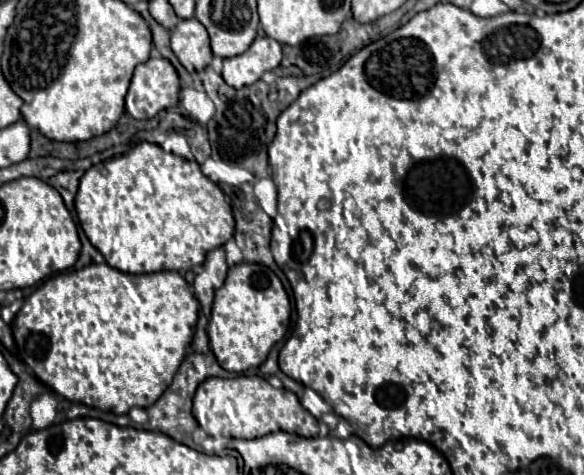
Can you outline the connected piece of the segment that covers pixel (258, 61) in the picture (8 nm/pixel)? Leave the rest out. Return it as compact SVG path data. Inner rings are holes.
M257 37L251 47L231 59L223 59L223 79L239 89L255 83L265 71L275 69L281 63L281 45L271 37Z

